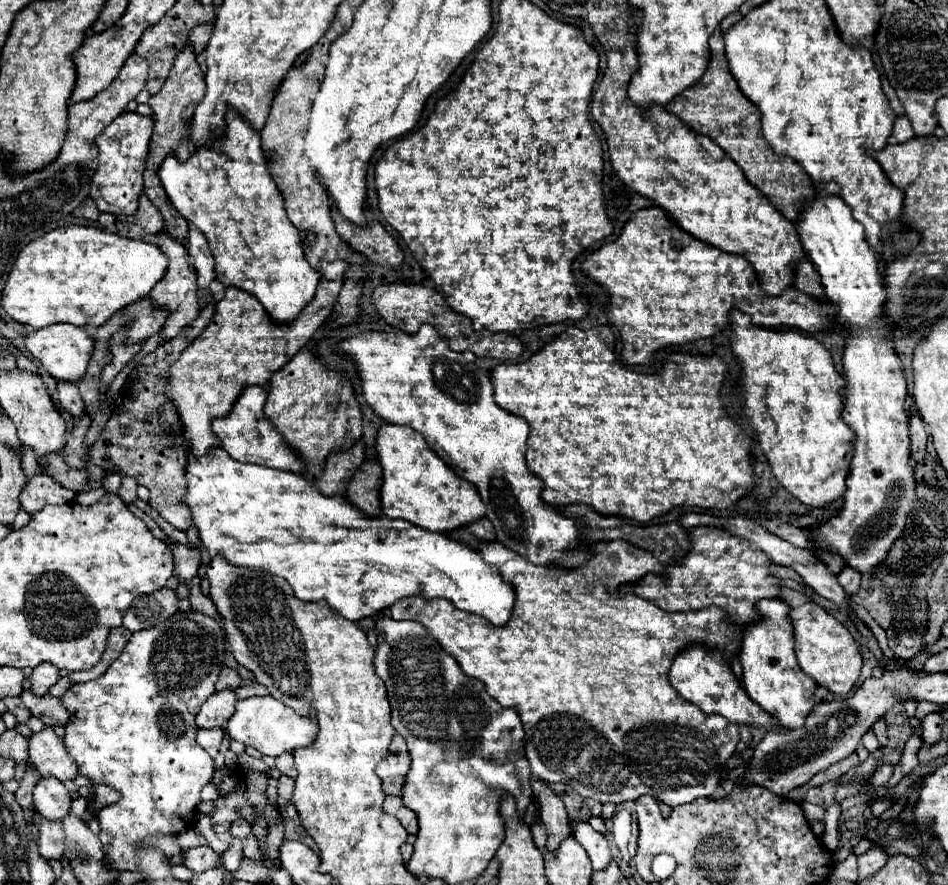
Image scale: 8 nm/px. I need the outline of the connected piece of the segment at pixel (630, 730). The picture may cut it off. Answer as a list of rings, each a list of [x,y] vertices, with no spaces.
[[[496,540],[482,542],[478,550],[490,566],[502,568],[508,564],[508,570],[500,570],[502,580],[516,592],[516,604],[508,624],[500,628],[482,616],[458,610],[444,598],[432,598],[428,602],[422,596],[398,600],[390,606],[390,616],[394,620],[418,620],[456,658],[470,678],[484,682],[486,692],[494,700],[518,712],[526,732],[524,750],[532,774],[546,782],[570,784],[578,794],[602,804],[622,804],[650,794],[674,808],[710,796],[720,782],[724,762],[734,754],[740,740],[738,726],[734,726],[732,738],[726,718],[706,716],[698,706],[684,702],[668,682],[668,668],[670,658],[690,642],[718,648],[730,662],[730,656],[740,648],[740,628],[724,622],[724,614],[718,608],[706,608],[704,614],[666,612],[644,598],[620,598],[620,584],[638,582],[648,572],[662,574],[664,570],[650,552],[624,540],[592,546],[592,558],[578,568],[558,564],[536,566]]]

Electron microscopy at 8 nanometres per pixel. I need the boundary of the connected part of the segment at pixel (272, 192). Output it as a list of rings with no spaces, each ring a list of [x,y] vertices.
[[[228,106],[224,122],[222,134],[218,134],[210,146],[194,148],[186,162],[166,158],[158,176],[174,208],[206,236],[216,260],[216,278],[224,286],[236,286],[254,294],[276,322],[290,322],[312,300],[320,274],[306,262],[302,234],[294,230],[294,224],[286,216],[284,198],[270,174],[270,156],[262,150],[260,132],[232,106]]]

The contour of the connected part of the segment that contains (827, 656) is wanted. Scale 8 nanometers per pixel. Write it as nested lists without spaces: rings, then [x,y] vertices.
[[[806,602],[790,612],[794,622],[794,638],[796,638],[796,658],[800,668],[816,680],[818,686],[828,688],[834,694],[848,694],[856,684],[862,670],[860,650],[848,632],[848,628],[830,616],[824,608],[814,602]]]

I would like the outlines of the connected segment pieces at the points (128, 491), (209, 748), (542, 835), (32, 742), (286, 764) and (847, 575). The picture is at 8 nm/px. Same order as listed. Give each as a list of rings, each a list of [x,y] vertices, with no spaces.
[[[124,476],[124,478],[122,478],[122,486],[120,486],[120,490],[118,490],[118,496],[120,496],[126,504],[134,504],[136,498],[138,498],[136,488],[138,488],[138,484],[136,484],[132,478]]]
[[[200,728],[196,742],[198,742],[210,756],[216,756],[216,754],[218,754],[218,748],[220,748],[220,744],[222,744],[222,738],[224,738],[224,728]]]
[[[542,822],[532,824],[530,830],[532,830],[532,836],[534,836],[534,844],[536,844],[540,850],[544,850],[544,844],[546,844],[546,828],[542,826]]]
[[[44,726],[28,738],[30,762],[42,776],[56,776],[58,780],[72,780],[78,774],[76,762],[64,748],[64,740],[56,736],[54,728]]]
[[[286,752],[286,754],[278,756],[278,758],[276,758],[276,768],[278,768],[278,770],[284,774],[284,776],[294,778],[294,776],[296,776],[296,768],[294,768],[294,756],[292,756],[290,752]]]
[[[848,566],[838,574],[840,586],[846,590],[846,594],[856,594],[860,590],[860,572],[850,570]]]

